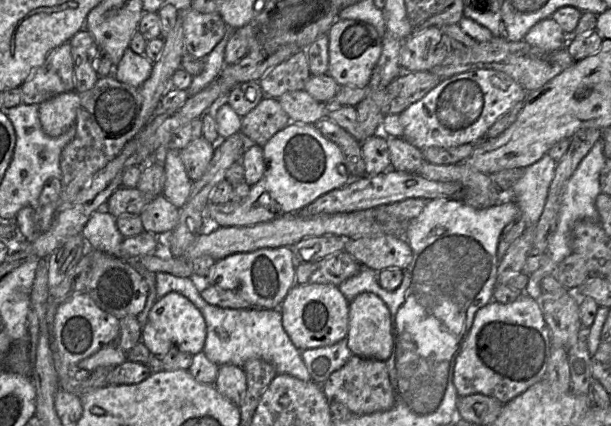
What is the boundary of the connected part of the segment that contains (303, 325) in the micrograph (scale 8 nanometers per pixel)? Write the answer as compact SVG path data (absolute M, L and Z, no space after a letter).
M295 284L280 305L283 328L300 351L333 345L347 336L349 304L338 286Z

